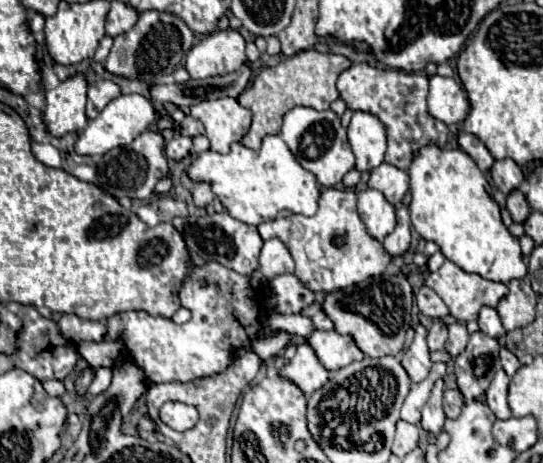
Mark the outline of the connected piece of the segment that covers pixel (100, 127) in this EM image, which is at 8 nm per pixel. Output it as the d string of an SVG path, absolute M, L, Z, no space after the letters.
M127 94L127 96L117 96L113 98L101 112L97 118L89 120L87 128L79 134L77 142L75 142L75 152L77 154L87 154L87 156L103 156L105 152L109 152L111 148L117 146L125 146L131 140L135 140L141 132L145 132L153 122L157 120L155 108L153 104L141 96L141 94Z

